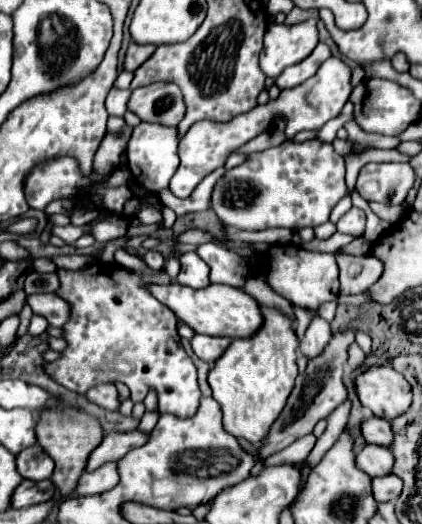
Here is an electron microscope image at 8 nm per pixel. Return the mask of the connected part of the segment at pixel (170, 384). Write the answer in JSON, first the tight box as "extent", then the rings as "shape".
{"extent":[45,263,201,419],"shape":[[[89,263],[81,267],[81,271],[65,271],[57,269],[61,287],[55,291],[61,295],[61,299],[67,299],[71,317],[69,323],[65,323],[63,339],[67,341],[67,347],[61,351],[61,357],[57,361],[45,363],[45,373],[51,375],[53,381],[67,387],[69,391],[75,391],[79,395],[85,395],[89,387],[101,385],[101,383],[125,383],[131,391],[131,401],[139,403],[145,399],[149,389],[155,389],[158,395],[159,405],[162,405],[160,413],[170,413],[181,419],[187,419],[189,415],[195,415],[201,399],[201,389],[197,383],[197,369],[185,349],[181,346],[181,337],[177,335],[177,317],[173,311],[163,307],[151,293],[149,285],[169,285],[171,277],[165,269],[147,275],[141,271],[131,271],[119,265],[105,265],[105,263]]]}

